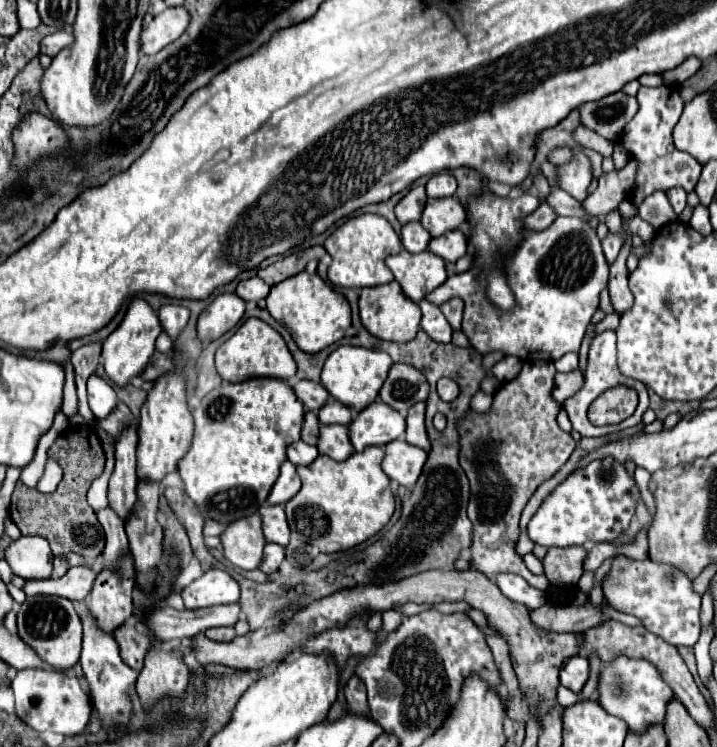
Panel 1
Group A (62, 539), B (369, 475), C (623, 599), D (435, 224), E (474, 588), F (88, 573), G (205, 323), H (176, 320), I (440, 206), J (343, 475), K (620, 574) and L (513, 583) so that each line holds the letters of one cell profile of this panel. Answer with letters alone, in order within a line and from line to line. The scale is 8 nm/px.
A
B J
C K
D I
E
F
G
H
L

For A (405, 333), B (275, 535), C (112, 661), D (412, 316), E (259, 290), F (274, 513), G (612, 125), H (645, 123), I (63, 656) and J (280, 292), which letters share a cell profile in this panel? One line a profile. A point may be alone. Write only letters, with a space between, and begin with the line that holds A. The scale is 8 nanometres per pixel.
A D
B F
C
E
G
H
I
J

